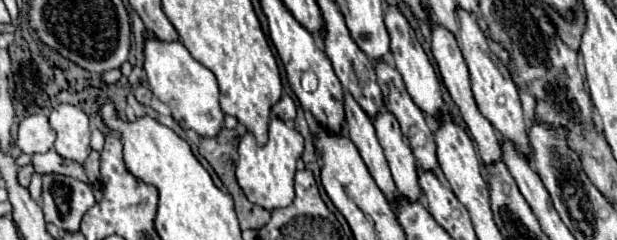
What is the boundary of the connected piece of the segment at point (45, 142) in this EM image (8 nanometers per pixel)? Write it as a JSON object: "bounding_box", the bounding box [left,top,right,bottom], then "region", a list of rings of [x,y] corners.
{"bounding_box":[16,115,56,153],"region":[[[28,115],[18,127],[16,145],[24,153],[46,153],[56,139],[56,131],[52,131],[46,115]]]}

